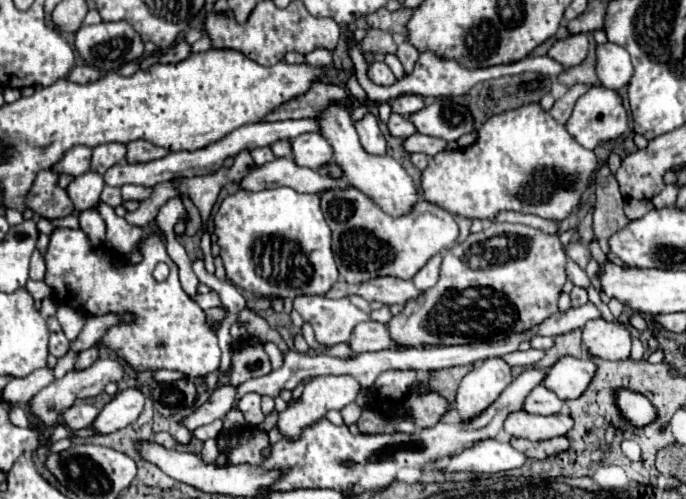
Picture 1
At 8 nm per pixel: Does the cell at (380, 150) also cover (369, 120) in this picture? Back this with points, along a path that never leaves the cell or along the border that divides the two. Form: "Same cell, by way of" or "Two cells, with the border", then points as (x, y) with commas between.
Same cell, by way of (371, 135)

